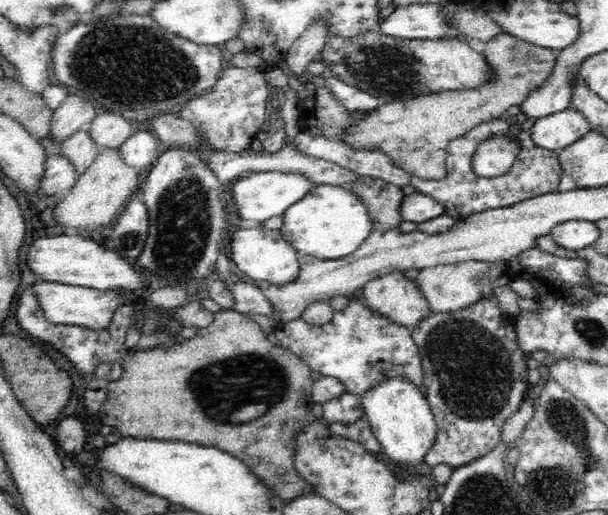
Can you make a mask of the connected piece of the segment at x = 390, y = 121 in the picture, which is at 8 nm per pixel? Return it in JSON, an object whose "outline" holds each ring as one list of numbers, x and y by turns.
{"outline":[[506,31,485,44,482,54,491,78,474,89,426,92,414,99,380,105,357,122,344,137,344,142,358,148,380,148,390,155,396,166,422,179,442,179,447,172,447,143,480,123,506,114,508,107,521,106,528,95,548,79,557,62,557,51,532,44]]}

